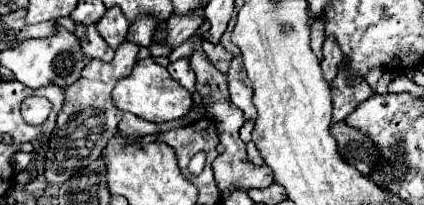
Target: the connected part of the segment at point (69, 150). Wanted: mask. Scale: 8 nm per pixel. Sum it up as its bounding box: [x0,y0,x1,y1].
[44,41,140,183]

